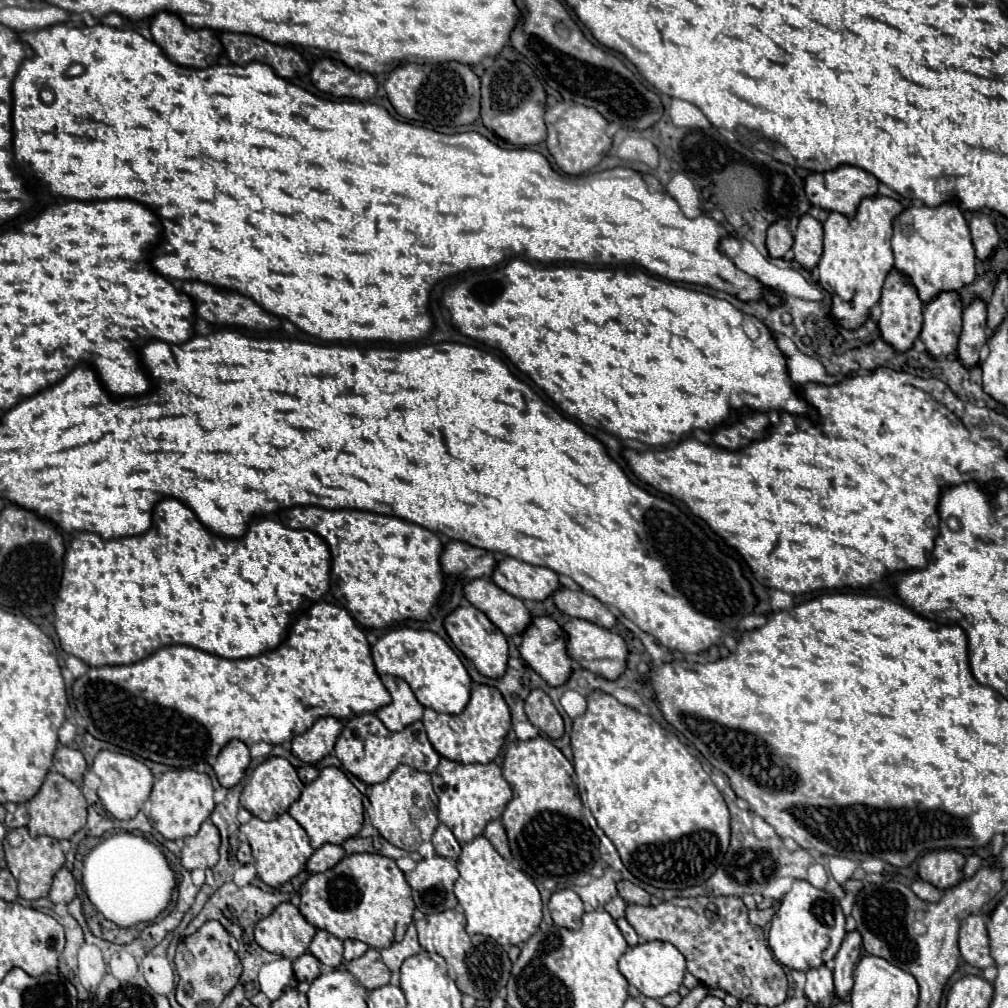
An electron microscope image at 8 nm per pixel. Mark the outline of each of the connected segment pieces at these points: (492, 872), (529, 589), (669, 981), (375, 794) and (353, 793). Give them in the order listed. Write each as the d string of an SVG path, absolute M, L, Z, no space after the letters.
M480 835L462 847L462 853L458 857L458 873L460 877L454 883L454 893L468 919L468 925L466 925L468 935L478 933L484 937L492 937L500 945L520 945L538 931L538 925L542 921L542 901L540 901L540 893L536 885L520 869L516 869L506 859L502 859L486 837Z
M504 557L492 571L492 581L518 599L544 601L558 587L558 575L548 567L530 565L514 557Z
M650 941L650 943L640 943L636 947L628 947L626 953L620 957L618 967L620 973L628 979L628 983L634 985L642 995L652 999L662 999L664 995L678 991L678 987L682 985L682 977L686 973L686 959L674 945L662 941Z
M398 765L384 783L370 787L368 799L371 807L365 807L366 814L388 843L404 851L418 851L420 843L432 839L438 827L438 797L432 789L430 773Z
M326 767L320 771L318 779L304 785L300 799L290 805L288 813L304 827L314 849L322 847L324 843L340 845L362 829L364 821L362 793L352 785L344 771L340 771L338 767Z

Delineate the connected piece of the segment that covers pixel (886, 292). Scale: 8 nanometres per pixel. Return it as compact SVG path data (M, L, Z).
M892 269L890 275L886 277L886 283L882 287L880 309L882 309L882 315L880 315L878 327L880 327L882 339L898 353L908 351L914 345L914 341L922 329L922 303L918 299L916 289L912 285L908 285L908 281L896 269Z

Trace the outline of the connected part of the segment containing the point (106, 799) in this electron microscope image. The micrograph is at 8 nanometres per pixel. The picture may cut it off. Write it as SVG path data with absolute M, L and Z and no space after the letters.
M102 750L96 755L92 769L100 777L98 797L108 813L112 813L116 819L132 819L138 811L142 811L146 799L150 797L154 777L141 760L120 752Z

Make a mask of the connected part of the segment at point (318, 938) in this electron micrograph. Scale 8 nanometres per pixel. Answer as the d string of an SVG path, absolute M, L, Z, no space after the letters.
M318 931L310 943L310 953L328 967L338 967L342 963L342 941L328 931Z

